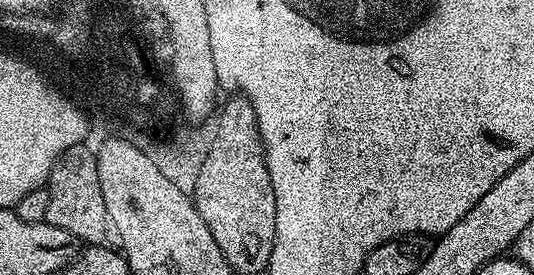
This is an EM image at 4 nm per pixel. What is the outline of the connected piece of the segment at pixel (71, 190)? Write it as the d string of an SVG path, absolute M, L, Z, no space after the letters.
M81 144L79 146L72 146L70 149L65 152L65 154L61 154L59 160L52 166L52 171L48 173L48 181L46 183L46 189L48 191L48 195L50 196L50 204L46 207L46 216L44 217L45 222L49 222L54 228L62 228L66 232L70 232L70 236L74 240L79 240L81 238L81 243L87 244L89 246L106 246L109 245L110 235L113 233L112 229L112 221L110 220L110 212L106 212L106 200L102 200L102 184L98 184L98 164L96 163L95 153L90 149L87 150L87 145Z

